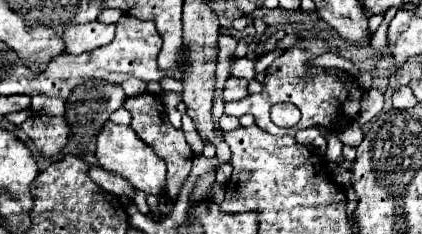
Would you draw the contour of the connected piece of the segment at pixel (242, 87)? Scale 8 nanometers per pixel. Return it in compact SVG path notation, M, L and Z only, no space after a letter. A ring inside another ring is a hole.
M230 76L224 84L224 90L222 90L222 100L224 102L232 102L232 100L242 100L244 96L248 96L248 80L244 78L234 78Z

